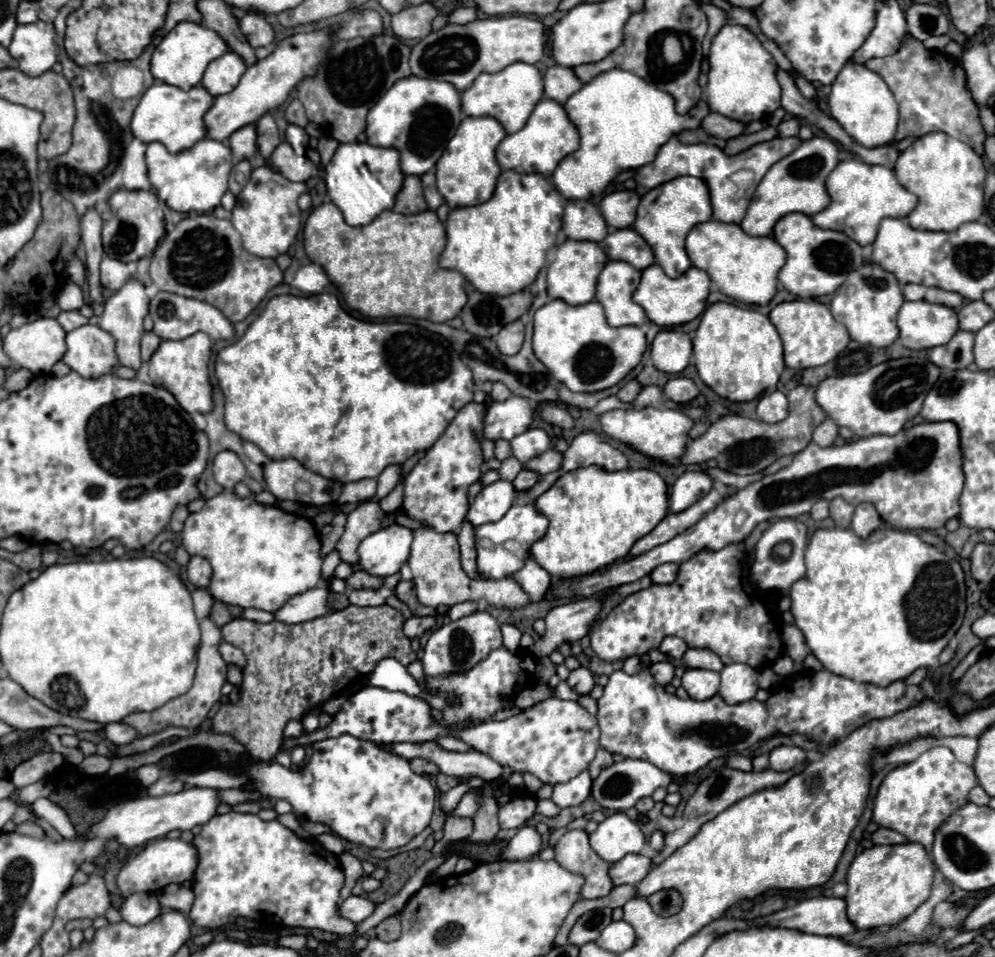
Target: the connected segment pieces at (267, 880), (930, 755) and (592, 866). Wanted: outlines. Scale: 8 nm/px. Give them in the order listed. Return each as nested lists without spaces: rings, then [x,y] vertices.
[[[230,811],[226,815],[214,815],[198,835],[194,835],[192,845],[198,851],[198,867],[194,873],[192,889],[196,895],[190,919],[198,927],[220,929],[232,923],[236,917],[260,919],[262,915],[272,915],[286,927],[322,929],[338,935],[352,935],[356,925],[338,915],[336,905],[340,899],[340,889],[344,885],[344,871],[338,867],[338,857],[326,851],[316,839],[300,839],[288,827],[278,821],[262,821],[252,813]]]
[[[932,747],[916,761],[892,769],[876,797],[874,797],[874,821],[880,827],[902,833],[908,841],[922,843],[926,851],[932,849],[936,829],[960,807],[968,803],[968,793],[976,787],[974,769],[960,763],[948,747]]]
[[[568,831],[560,837],[554,847],[556,861],[564,865],[564,869],[572,873],[580,873],[584,877],[584,885],[580,887],[582,899],[598,899],[612,891],[612,879],[608,877],[608,869],[614,863],[600,859],[590,843],[586,831]]]

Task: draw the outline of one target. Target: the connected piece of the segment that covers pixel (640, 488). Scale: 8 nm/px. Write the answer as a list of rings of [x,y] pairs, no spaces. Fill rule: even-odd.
[[[592,465],[564,473],[548,491],[536,497],[534,507],[548,519],[548,529],[542,539],[532,543],[530,555],[552,579],[568,579],[624,559],[632,545],[664,519],[668,487],[652,469],[606,471]]]

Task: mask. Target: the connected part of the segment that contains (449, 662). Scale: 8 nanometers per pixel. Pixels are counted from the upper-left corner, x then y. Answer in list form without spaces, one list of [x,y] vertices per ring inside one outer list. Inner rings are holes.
[[[476,611],[458,621],[444,623],[436,631],[432,631],[422,657],[424,675],[440,677],[440,675],[452,675],[452,673],[468,673],[472,665],[484,661],[484,657],[488,657],[492,649],[500,649],[500,647],[502,647],[502,633],[500,633],[498,621],[486,611]]]

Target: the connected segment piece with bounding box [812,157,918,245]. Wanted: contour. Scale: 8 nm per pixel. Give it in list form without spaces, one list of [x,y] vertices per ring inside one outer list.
[[[858,157],[840,161],[836,169],[826,179],[826,191],[830,195],[830,205],[812,217],[814,225],[820,229],[840,229],[848,233],[858,245],[870,245],[876,239],[880,219],[884,217],[908,217],[916,207],[916,197],[908,193],[898,181],[892,169],[882,165],[868,165]]]

